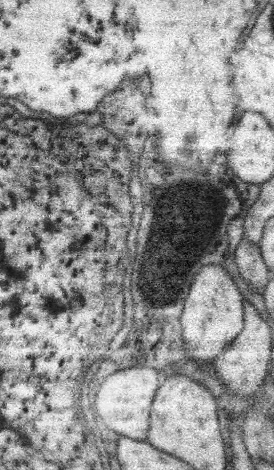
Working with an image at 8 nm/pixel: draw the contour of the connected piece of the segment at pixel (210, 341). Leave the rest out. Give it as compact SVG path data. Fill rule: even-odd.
M208 263L196 272L179 316L183 348L190 361L213 363L216 356L240 333L243 325L243 300L235 281L226 269Z

